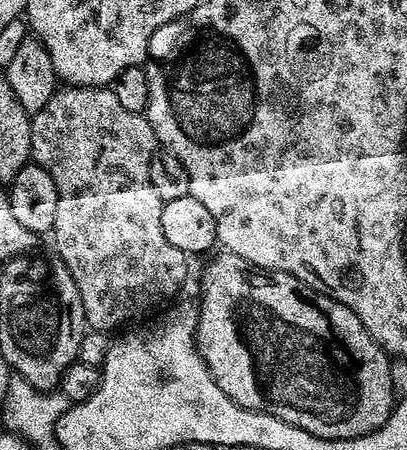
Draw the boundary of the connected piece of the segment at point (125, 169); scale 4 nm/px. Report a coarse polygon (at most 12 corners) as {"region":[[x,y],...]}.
{"region":[[60,86],[31,122],[87,327],[171,301],[147,115]]}

